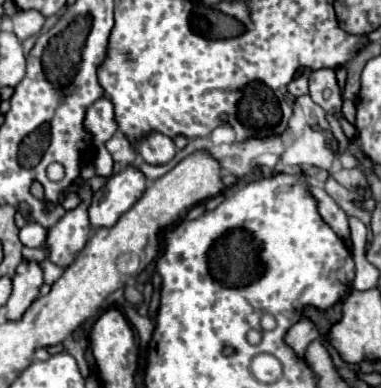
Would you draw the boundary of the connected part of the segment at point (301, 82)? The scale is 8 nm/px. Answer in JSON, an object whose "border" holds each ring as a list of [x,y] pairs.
{"border":[[[305,69],[299,77],[295,77],[291,83],[289,83],[289,93],[299,97],[299,95],[307,95],[307,81],[309,81],[309,69]]]}

